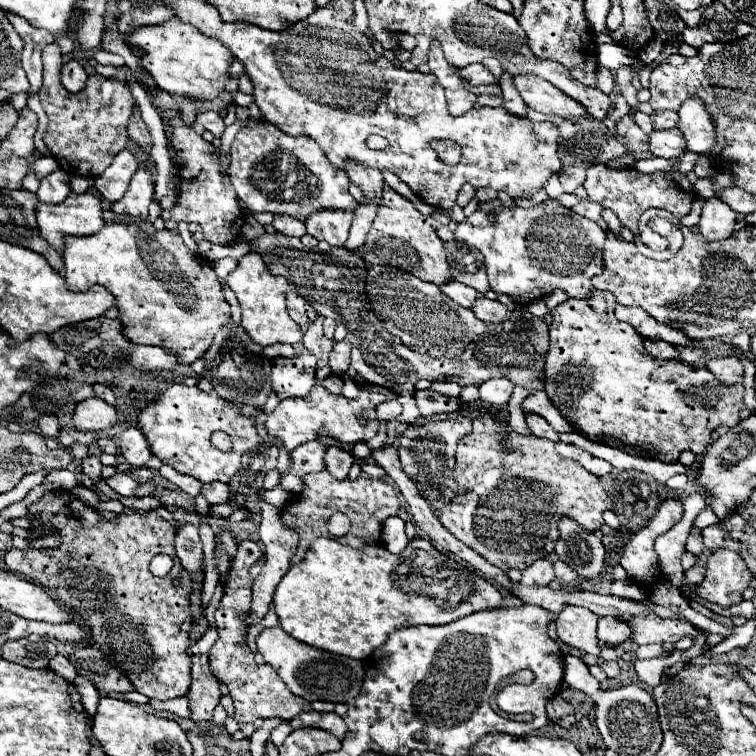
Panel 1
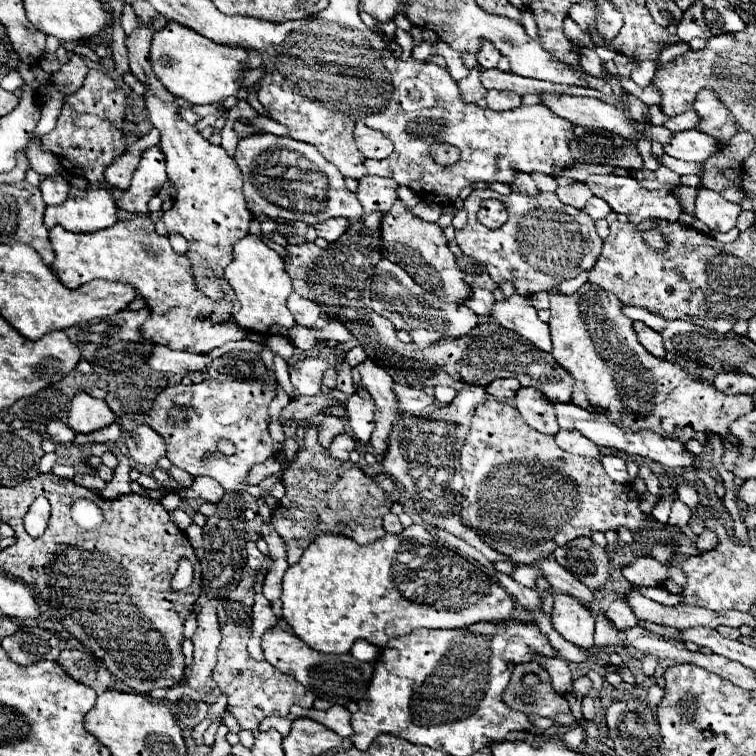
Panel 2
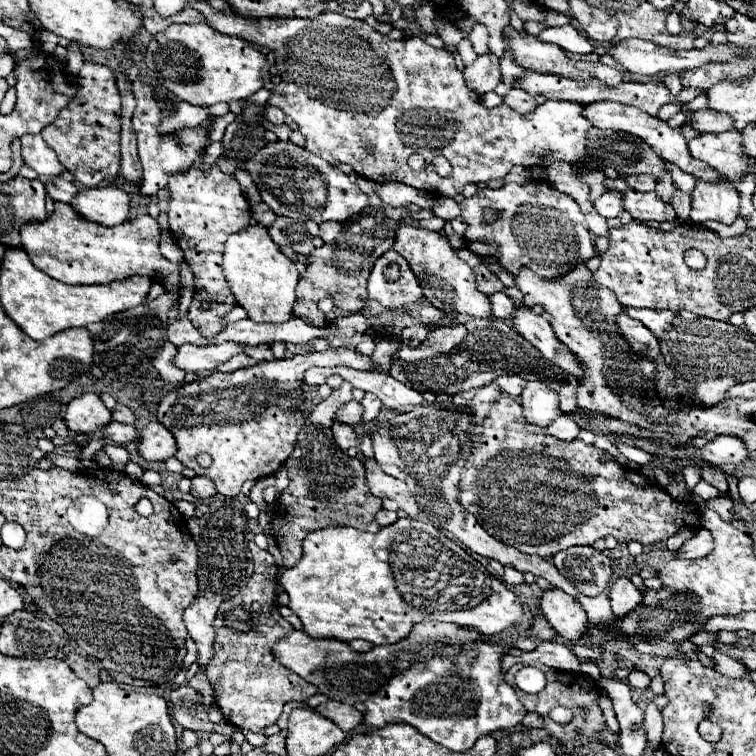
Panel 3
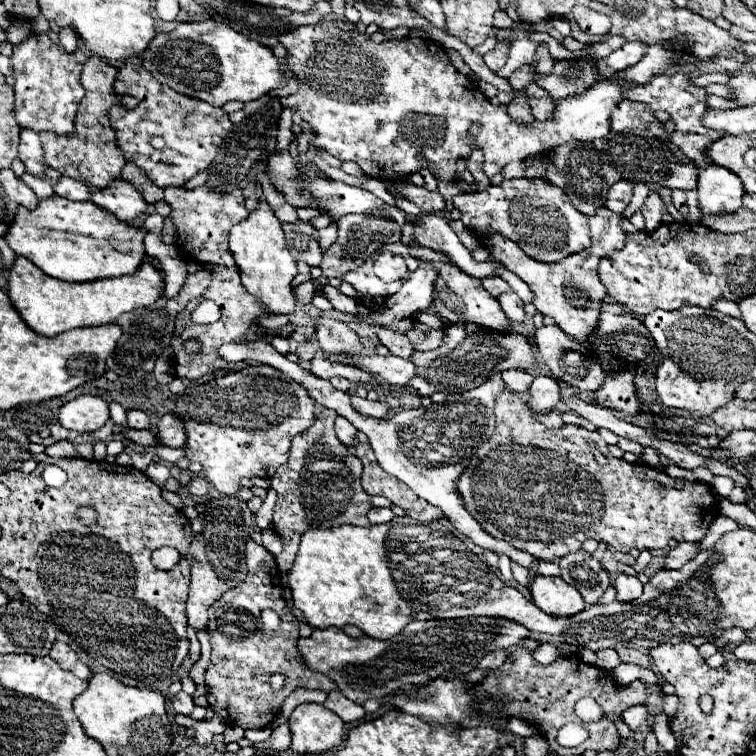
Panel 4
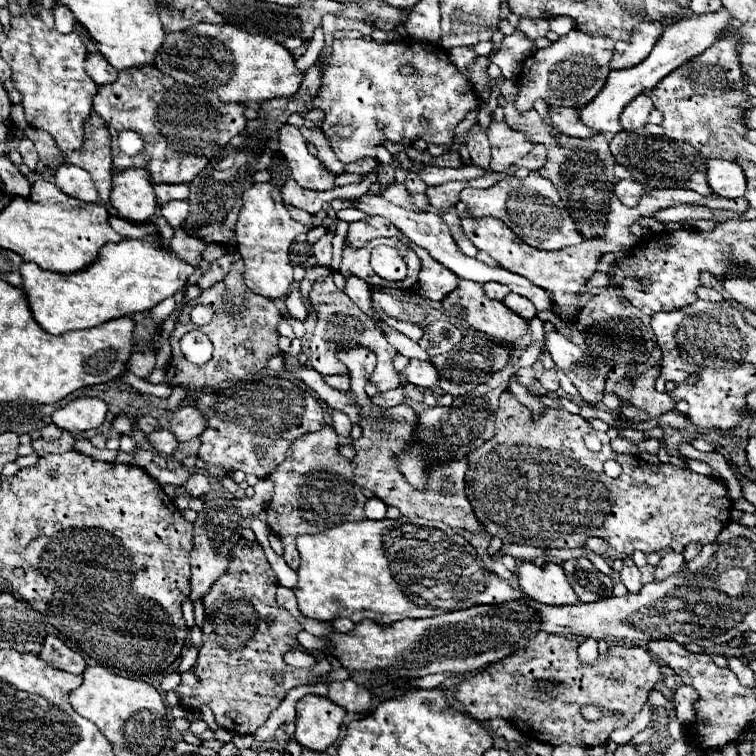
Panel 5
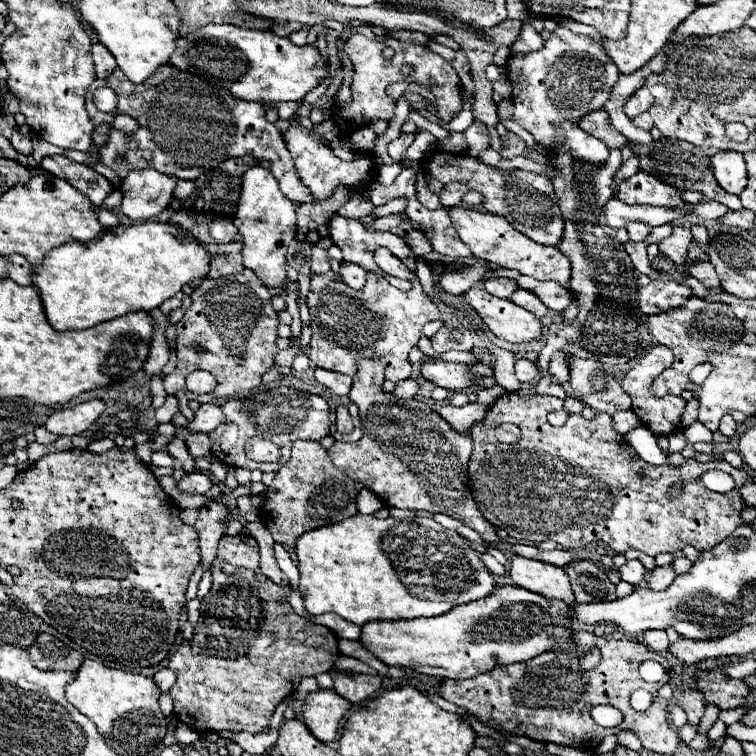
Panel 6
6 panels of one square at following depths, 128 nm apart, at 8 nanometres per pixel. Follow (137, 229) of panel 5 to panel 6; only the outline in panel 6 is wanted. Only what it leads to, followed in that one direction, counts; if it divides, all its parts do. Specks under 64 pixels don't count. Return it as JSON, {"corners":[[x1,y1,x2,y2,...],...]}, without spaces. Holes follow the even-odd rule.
{"corners":[[96,206,96,214,98,214,98,220,100,220,100,224,102,224,104,228,112,228,112,226,120,224,120,222,118,222,118,216,116,216,112,210,104,208,104,206]]}

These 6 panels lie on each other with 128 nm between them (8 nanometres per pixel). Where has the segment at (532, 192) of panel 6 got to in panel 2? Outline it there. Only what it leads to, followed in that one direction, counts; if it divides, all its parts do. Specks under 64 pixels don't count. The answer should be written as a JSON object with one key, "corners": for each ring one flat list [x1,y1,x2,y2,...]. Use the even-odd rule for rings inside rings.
{"corners":[[490,188,488,190,474,190,464,200,464,210,468,212,468,224,466,224,466,228,456,230,456,244,460,246,460,250,464,254,472,256,474,260,478,260,496,284,508,280,516,286,516,292,522,296,530,296,530,294,536,294,536,292,542,292,548,288,556,288,556,286,560,286,560,282,576,278,578,272,594,268,594,264,600,256,602,240,596,234,594,220,588,214,584,214,582,210,560,202,560,198,554,192,538,192,534,196,522,194,522,192,510,192,508,196,502,196,502,194,492,192],[486,198,502,200,508,210,508,222,498,230,490,230,490,228,476,222,478,208]]}

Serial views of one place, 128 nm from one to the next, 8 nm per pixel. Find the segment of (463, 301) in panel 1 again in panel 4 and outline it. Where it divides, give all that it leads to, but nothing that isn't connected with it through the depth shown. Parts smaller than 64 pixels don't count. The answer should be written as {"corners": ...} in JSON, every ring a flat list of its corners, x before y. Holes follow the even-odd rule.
{"corners":[[504,292,502,296,498,296,498,302,502,306,502,310,506,312,506,316,512,322,524,322,526,320,526,312,524,312,524,302,516,296,516,292]]}

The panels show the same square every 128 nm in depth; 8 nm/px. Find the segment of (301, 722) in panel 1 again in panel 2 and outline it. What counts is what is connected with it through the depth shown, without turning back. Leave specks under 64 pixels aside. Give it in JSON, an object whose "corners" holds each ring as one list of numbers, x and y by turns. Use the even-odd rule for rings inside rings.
{"corners":[[292,706,290,708,290,714,294,718,298,716,306,716,306,718,312,718,324,726,328,726,330,730,334,730,336,734,340,734,342,738,348,738,352,736,352,726,350,726,350,712,344,708,344,706,332,706,328,710,316,710,316,708,300,708,300,706]]}

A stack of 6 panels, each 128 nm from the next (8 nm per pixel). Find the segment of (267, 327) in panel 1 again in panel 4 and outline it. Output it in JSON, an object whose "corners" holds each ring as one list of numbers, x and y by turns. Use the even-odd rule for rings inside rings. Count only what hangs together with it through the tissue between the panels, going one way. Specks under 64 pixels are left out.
{"corners":[[262,198,258,208,254,208,246,220,232,226,230,230,230,252,236,260,236,266,242,276,244,288,254,294,272,314,290,314,296,306,296,298,292,292,292,280,298,274,296,262,290,256,286,246,282,220,274,214,270,204]]}

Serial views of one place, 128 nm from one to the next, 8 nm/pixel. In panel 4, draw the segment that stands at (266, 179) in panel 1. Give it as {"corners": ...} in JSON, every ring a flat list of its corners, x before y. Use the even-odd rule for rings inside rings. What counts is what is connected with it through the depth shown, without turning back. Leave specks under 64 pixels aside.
{"corners":[[288,150,274,152,268,158,268,168,266,170,268,170,268,176,270,176,272,184,288,196,288,202,292,206,318,206,320,210,324,208,334,218,340,218,340,216,346,216,346,214,368,214,368,212,374,212,376,208,384,208,392,216,392,220,396,220,396,224,402,226,402,230,408,226,408,214,406,212,402,212,396,206,384,204,380,198,376,198,372,192,368,192,360,186,350,186,350,184,344,184,344,182,334,182,334,180,328,180,328,178,320,178,316,168,308,166,306,162,302,162,302,168,296,172,294,158,290,156]]}

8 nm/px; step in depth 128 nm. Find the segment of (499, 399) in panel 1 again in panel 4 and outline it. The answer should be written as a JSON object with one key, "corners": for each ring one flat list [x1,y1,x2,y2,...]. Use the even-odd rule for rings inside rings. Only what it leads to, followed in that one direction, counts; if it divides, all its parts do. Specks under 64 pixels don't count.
{"corners":[[506,370,506,372,502,372,502,380,506,382,506,386,508,386,512,392,526,394,526,392,528,392,528,388,532,386,532,380,534,380,534,376,532,376,530,372]]}

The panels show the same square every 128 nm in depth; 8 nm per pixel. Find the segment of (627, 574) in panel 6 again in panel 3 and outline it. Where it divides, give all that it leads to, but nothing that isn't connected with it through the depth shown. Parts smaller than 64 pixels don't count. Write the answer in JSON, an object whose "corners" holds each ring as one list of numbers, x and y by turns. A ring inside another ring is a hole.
{"corners":[[618,578,610,588,610,600,612,600,614,614,626,616,636,608,636,604,640,604,642,594,628,578]]}

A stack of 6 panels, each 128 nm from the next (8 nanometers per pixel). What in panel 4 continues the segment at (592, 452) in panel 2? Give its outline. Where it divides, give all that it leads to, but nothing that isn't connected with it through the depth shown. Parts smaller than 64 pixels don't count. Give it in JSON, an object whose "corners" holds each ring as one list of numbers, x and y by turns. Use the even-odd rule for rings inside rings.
{"corners":[[532,412,532,418,540,420,540,422,542,422,544,426,548,426,548,428,558,428,558,426,562,426,562,424,564,424,558,412,548,412,548,414,540,414,540,412]]}

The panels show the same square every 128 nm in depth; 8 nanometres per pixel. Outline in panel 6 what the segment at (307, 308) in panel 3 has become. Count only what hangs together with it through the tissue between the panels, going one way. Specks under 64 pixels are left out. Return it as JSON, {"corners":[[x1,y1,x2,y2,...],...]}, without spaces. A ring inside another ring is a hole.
{"corners":[[360,360,358,372,354,376,352,390,348,398,360,408,360,420,366,426,366,432,358,442,334,442,328,450,332,464,346,472,352,480,362,482,368,490,372,490,384,504,408,510,426,510,430,514,442,512,448,514,472,530,480,534,480,538,488,544,504,544,512,548,512,552,524,558,536,558,540,562,554,564,564,568,580,560,580,556,572,550,550,550,544,552,538,546,512,544,500,540,496,528,484,520,478,510,472,492,468,488,468,460,472,454,472,436,460,434,448,422,432,410,428,404,420,400,404,400,384,392,384,366,376,360]]}

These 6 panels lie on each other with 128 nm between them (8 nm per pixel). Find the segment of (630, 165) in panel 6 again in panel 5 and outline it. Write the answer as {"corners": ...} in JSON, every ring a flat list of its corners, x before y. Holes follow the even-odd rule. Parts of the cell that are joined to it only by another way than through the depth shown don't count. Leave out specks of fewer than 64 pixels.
{"corners":[[668,188,668,190,652,190,648,192,640,204,636,208,626,208,624,204,620,204,618,196,612,192,612,200,610,200,610,210,608,210,608,224,606,224,606,236,596,238,592,242,584,242,580,246,572,246,572,248,562,248,560,252,544,252,538,248,532,248,528,244,524,244,502,220,496,218,462,218,462,230,464,234,472,240,472,244,490,254,502,268,520,274,528,280,532,280,534,284,538,284,540,288,548,290,552,294,552,302,554,302,554,312,564,318,564,320,576,320,578,308,580,308,580,300,576,298,576,292,580,290,580,286,596,272,596,260,600,258,600,254,604,252,616,252,616,250,626,250,632,248,632,244,638,242,636,236,630,234,630,224,638,222,642,216,650,216,652,212,660,210,660,208,668,208,668,206,678,206,678,204,702,204,702,206,710,206,710,208,732,210,744,213,746,210,746,200,744,198,726,199,720,196,700,196,692,190,680,190,680,188]]}

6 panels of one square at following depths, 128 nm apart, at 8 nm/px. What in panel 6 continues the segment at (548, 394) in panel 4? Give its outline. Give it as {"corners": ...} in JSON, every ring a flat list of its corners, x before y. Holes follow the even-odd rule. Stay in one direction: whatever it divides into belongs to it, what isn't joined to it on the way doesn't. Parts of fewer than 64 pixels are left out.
{"corners":[[554,352,552,360,550,360,550,376,552,382,556,384,564,384,570,376,568,372,568,354,566,352]]}

